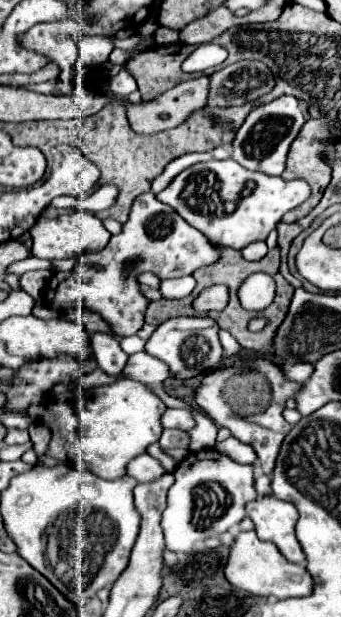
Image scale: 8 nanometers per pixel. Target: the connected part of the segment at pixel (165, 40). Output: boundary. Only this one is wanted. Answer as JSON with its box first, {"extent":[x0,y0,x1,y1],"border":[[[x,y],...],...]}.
{"extent":[154,26,179,45],"border":[[[159,26],[154,35],[157,45],[169,45],[179,41],[179,31]]]}

